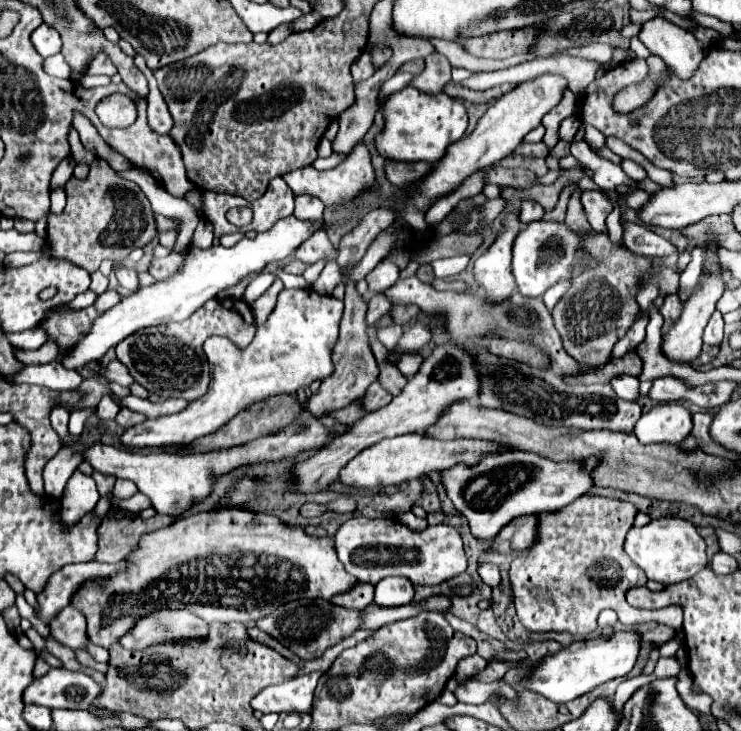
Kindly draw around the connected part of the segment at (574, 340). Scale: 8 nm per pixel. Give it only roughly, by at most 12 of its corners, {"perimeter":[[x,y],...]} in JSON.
{"perimeter":[[606,233],[554,307],[564,349],[602,365],[638,319],[648,257]]}

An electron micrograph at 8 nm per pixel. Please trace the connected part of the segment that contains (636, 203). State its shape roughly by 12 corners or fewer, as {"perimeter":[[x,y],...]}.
{"perimeter":[[636,189],[626,205],[640,209],[650,201],[650,193],[644,189]]}

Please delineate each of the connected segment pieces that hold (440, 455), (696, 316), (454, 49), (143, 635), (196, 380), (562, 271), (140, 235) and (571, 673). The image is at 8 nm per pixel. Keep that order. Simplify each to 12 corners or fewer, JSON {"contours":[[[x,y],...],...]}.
{"contours":[[[426,433],[382,439],[340,469],[358,487],[398,485],[514,451]],[[714,253],[704,261],[700,287],[684,303],[678,323],[662,335],[660,351],[692,363],[702,331],[724,291]],[[429,41],[452,67],[472,73],[505,69],[537,58],[517,54],[503,60],[478,58],[458,42]],[[190,611],[142,617],[120,643],[144,649],[166,641],[198,639],[208,623]],[[210,299],[184,321],[136,331],[116,355],[166,399],[208,389],[204,341],[246,347],[254,315]],[[554,219],[514,241],[518,291],[542,297],[574,271],[580,239]],[[102,159],[48,215],[50,259],[88,273],[156,237],[142,189]],[[640,635],[580,639],[520,679],[568,703],[634,667]]]}

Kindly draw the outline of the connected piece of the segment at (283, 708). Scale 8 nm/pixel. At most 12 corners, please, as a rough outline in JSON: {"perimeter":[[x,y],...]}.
{"perimeter":[[322,673],[292,677],[252,699],[260,713],[312,713]]}

